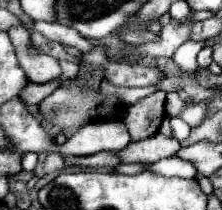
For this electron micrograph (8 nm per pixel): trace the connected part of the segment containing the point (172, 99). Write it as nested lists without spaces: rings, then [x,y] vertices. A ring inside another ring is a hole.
[[[177,92],[167,94],[167,116],[179,114],[183,108],[185,108],[185,104],[183,104],[183,100],[179,98],[179,94],[177,94]]]

